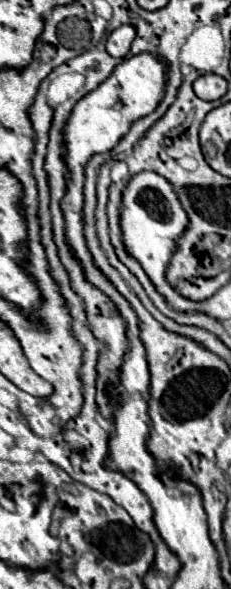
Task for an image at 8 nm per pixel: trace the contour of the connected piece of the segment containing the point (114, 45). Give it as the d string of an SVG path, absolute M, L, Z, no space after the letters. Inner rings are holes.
M133 24L119 26L117 30L111 32L111 36L107 40L107 52L115 58L125 58L127 52L129 52L131 42L135 40L135 36L137 36L137 30L135 30Z

